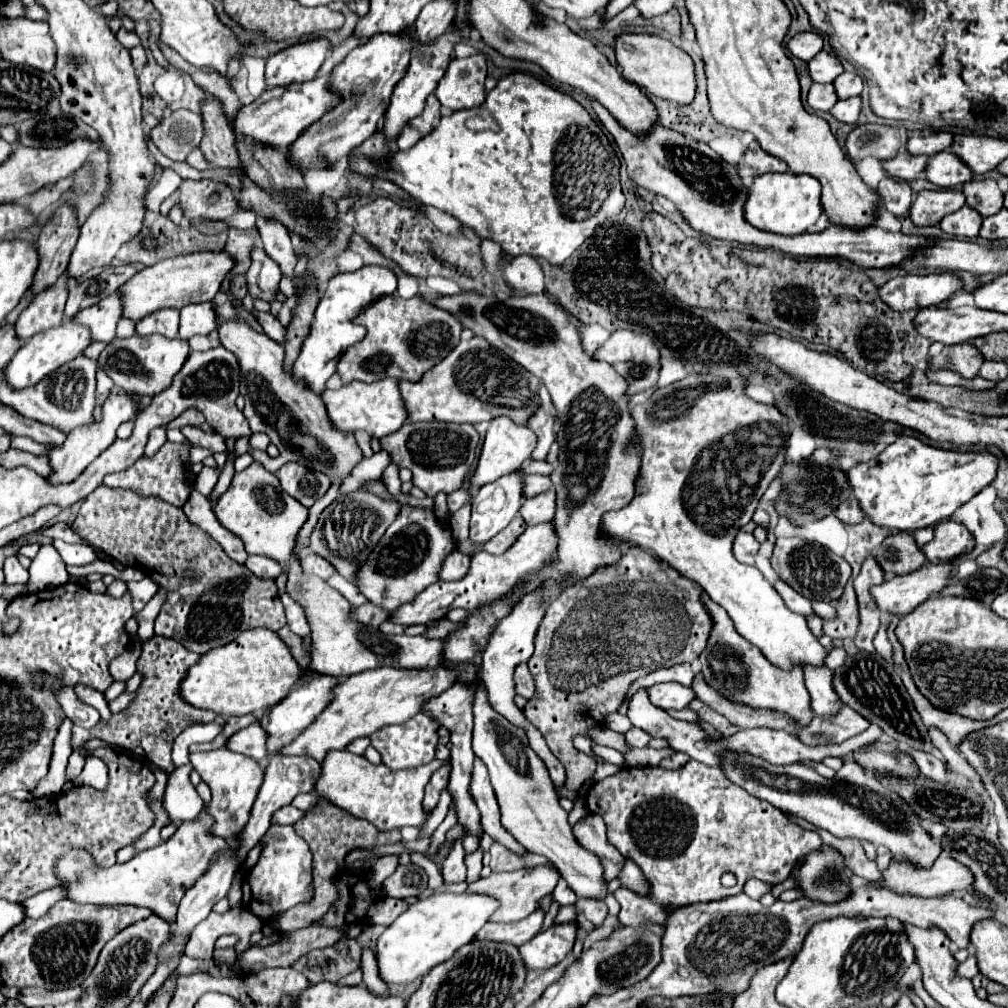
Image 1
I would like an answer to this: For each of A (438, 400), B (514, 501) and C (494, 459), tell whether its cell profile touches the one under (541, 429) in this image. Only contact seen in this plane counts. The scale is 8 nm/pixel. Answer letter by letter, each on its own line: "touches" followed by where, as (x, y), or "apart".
A: touches (533, 414)
B: apart
C: touches (536, 439)

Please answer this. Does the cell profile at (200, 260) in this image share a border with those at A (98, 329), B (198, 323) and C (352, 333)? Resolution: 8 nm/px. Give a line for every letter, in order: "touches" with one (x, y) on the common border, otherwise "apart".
A: touches (121, 302)
B: touches (195, 303)
C: apart

